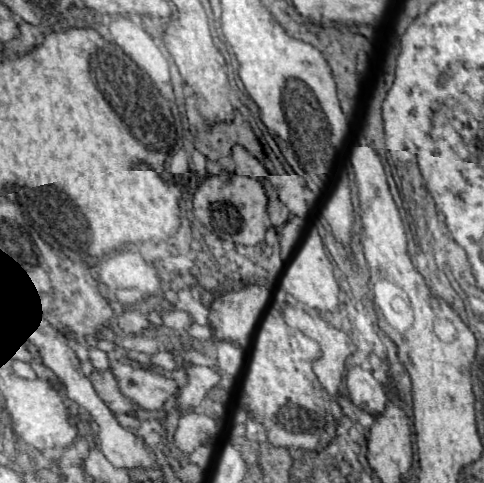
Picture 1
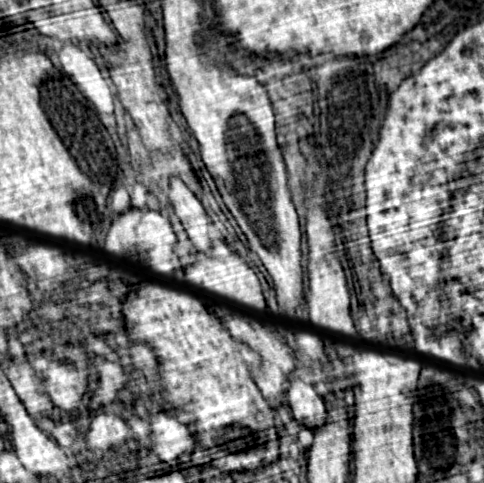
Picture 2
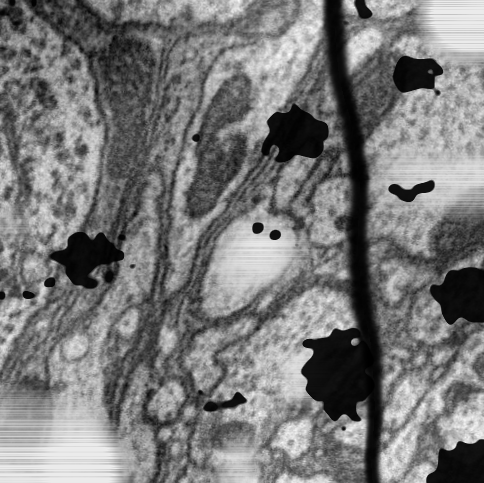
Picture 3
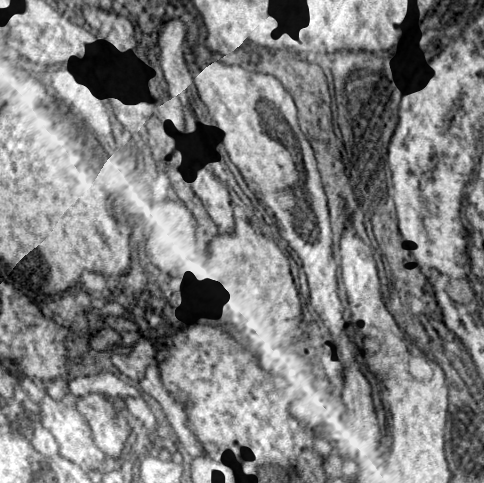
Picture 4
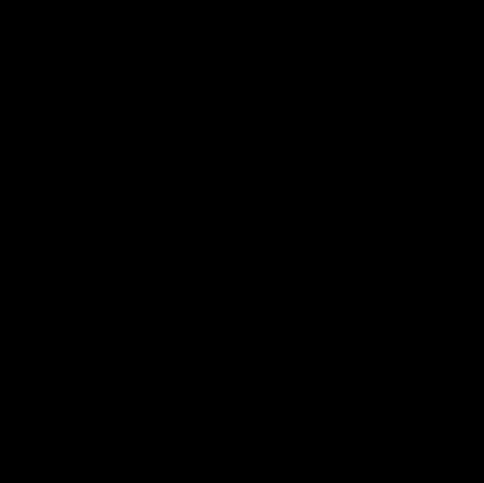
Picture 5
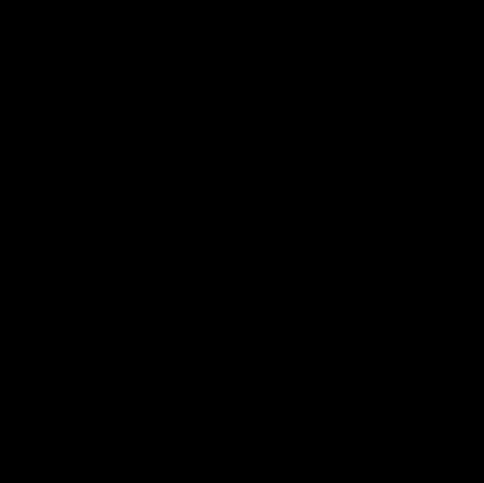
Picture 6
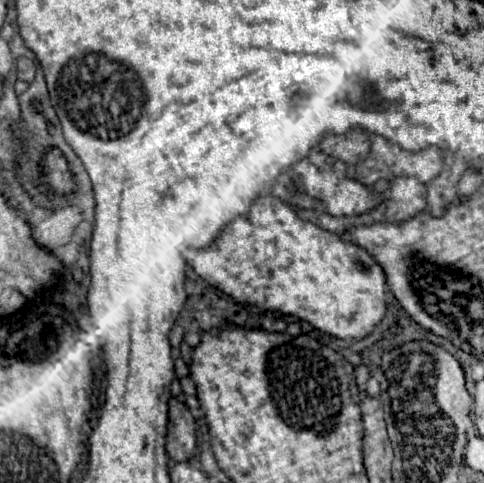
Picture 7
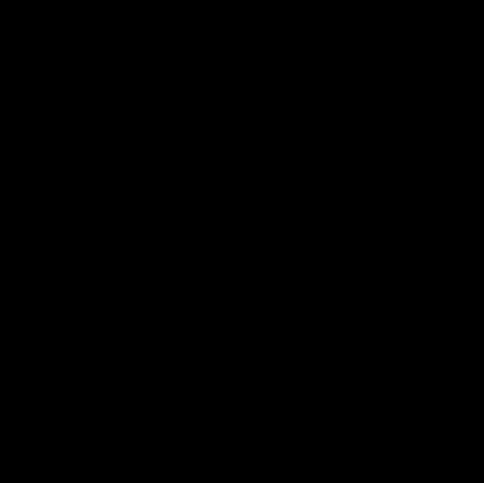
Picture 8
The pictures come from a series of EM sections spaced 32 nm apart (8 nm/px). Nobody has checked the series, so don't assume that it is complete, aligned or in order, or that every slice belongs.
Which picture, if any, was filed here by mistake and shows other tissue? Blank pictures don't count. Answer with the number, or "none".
7

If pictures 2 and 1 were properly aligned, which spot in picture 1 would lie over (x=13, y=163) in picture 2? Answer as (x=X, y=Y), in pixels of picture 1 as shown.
(x=64, y=132)

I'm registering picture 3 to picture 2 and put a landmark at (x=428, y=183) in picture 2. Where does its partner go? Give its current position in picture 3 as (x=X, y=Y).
(x=39, y=140)

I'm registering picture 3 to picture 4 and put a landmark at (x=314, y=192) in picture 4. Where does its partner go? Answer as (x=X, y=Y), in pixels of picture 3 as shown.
(x=187, y=168)

